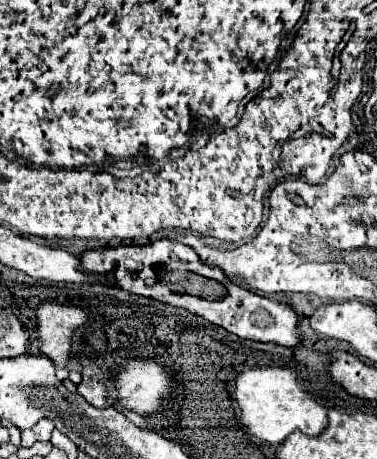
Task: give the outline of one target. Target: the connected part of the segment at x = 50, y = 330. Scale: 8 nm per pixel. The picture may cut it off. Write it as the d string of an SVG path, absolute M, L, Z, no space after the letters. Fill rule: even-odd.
M42 303L36 309L38 321L38 339L42 341L40 351L48 355L56 367L64 367L70 353L72 331L80 325L86 325L86 315L72 305L60 303Z

